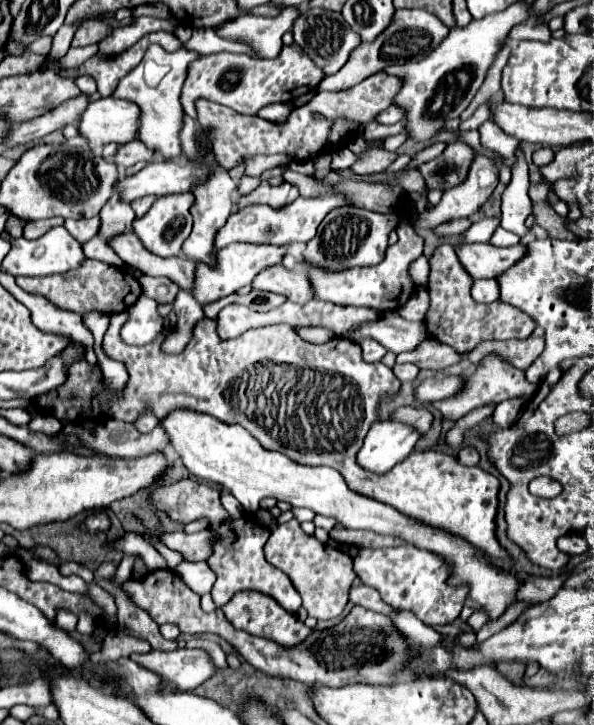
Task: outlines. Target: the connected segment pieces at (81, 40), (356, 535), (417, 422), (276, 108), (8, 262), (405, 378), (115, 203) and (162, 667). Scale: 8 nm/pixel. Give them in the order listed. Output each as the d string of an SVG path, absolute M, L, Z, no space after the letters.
M87 20L83 22L73 38L73 46L89 46L89 44L99 44L101 40L105 40L111 34L111 26L107 22L99 22L99 20Z
M333 528L331 538L341 544L361 544L365 548L383 548L383 546L401 546L409 544L399 536L381 536L371 530L347 530L347 528Z
M405 406L405 408L397 410L397 412L393 414L393 418L413 424L415 428L419 428L421 434L429 432L431 426L433 426L433 420L435 420L433 414L431 414L427 408L415 408L415 406Z
M271 104L271 106L265 106L265 108L259 112L259 116L265 118L265 120L269 120L269 122L281 124L281 122L285 122L285 120L289 118L291 110L293 110L291 104Z
M55 226L39 240L25 240L25 238L11 238L9 234L1 234L7 242L11 242L11 252L3 260L3 268L13 276L51 276L51 274L65 274L67 270L77 268L85 254L81 250L81 244L63 228Z
M395 364L393 372L401 382L413 382L419 374L419 368L415 364Z
M109 198L109 202L101 208L101 226L97 236L105 242L111 242L117 234L133 232L133 208L129 202L121 202L121 198Z
M179 648L175 652L151 650L147 654L131 654L131 658L147 670L161 674L169 688L179 690L193 690L219 670L209 652L201 648Z

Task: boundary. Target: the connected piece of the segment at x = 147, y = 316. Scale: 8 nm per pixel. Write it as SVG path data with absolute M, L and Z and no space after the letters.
M141 296L131 308L129 308L129 320L121 330L121 338L127 344L143 346L153 342L163 328L163 318L155 310L153 298Z

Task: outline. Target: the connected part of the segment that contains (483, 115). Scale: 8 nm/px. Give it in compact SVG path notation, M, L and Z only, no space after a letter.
M485 104L485 106L479 106L475 112L473 112L473 116L469 118L469 120L465 120L465 122L461 122L461 130L465 132L465 130L477 130L485 120L489 120L489 116L491 116L491 110L489 110L489 106Z

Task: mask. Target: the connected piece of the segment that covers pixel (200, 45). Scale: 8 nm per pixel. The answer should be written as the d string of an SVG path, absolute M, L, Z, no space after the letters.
M195 28L191 40L185 44L185 48L191 48L199 54L217 54L217 52L243 52L249 54L251 58L261 58L253 48L247 44L237 44L225 38L219 38L213 28Z

